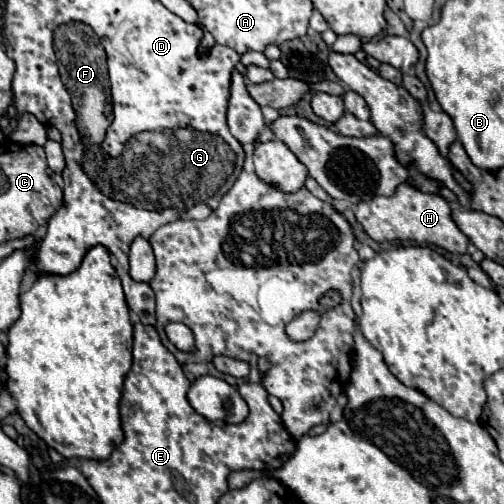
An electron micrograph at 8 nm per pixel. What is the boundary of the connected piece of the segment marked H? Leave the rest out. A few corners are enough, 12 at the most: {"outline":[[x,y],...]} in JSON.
{"outline":[[402,183],[356,207],[374,241],[466,253],[446,199]]}

